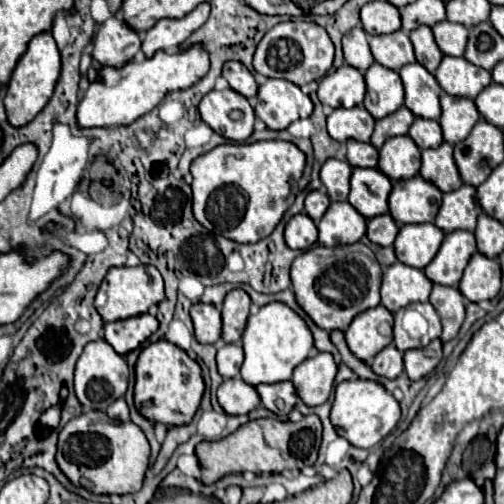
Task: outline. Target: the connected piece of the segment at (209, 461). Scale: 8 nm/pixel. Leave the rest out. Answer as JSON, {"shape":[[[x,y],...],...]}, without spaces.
{"shape":[[[305,415],[299,423],[277,421],[277,419],[255,419],[241,425],[237,431],[219,441],[203,441],[197,445],[195,455],[201,465],[201,483],[211,485],[223,475],[235,471],[253,473],[281,473],[283,469],[301,469],[313,465],[321,445],[323,425],[317,415]]]}

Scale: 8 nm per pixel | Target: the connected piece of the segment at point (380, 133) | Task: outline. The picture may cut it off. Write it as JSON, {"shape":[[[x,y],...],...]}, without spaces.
{"shape":[[[405,105],[399,107],[395,113],[375,121],[375,131],[371,135],[371,143],[379,149],[385,143],[385,139],[389,139],[393,135],[405,135],[409,131],[413,119],[415,119],[415,115]]]}

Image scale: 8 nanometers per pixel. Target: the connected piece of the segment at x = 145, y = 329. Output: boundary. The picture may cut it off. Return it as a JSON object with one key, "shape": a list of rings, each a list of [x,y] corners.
{"shape":[[[141,313],[123,321],[113,321],[105,325],[105,341],[119,353],[125,355],[139,345],[143,345],[155,331],[159,329],[159,321],[149,315]]]}

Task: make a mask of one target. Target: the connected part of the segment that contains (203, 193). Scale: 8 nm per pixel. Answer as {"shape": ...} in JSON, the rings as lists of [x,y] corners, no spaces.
{"shape":[[[255,141],[255,143],[225,143],[203,155],[191,165],[193,175],[193,213],[195,219],[211,233],[223,235],[237,243],[255,243],[271,235],[285,211],[287,199],[293,193],[293,169],[305,169],[305,153],[289,141]]]}

